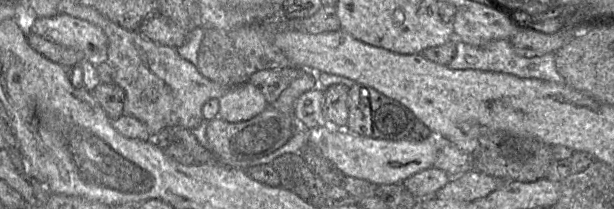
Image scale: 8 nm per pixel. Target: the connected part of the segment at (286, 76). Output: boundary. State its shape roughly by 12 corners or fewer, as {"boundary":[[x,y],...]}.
{"boundary":[[297,66],[266,69],[248,82],[273,104],[304,71]]}

